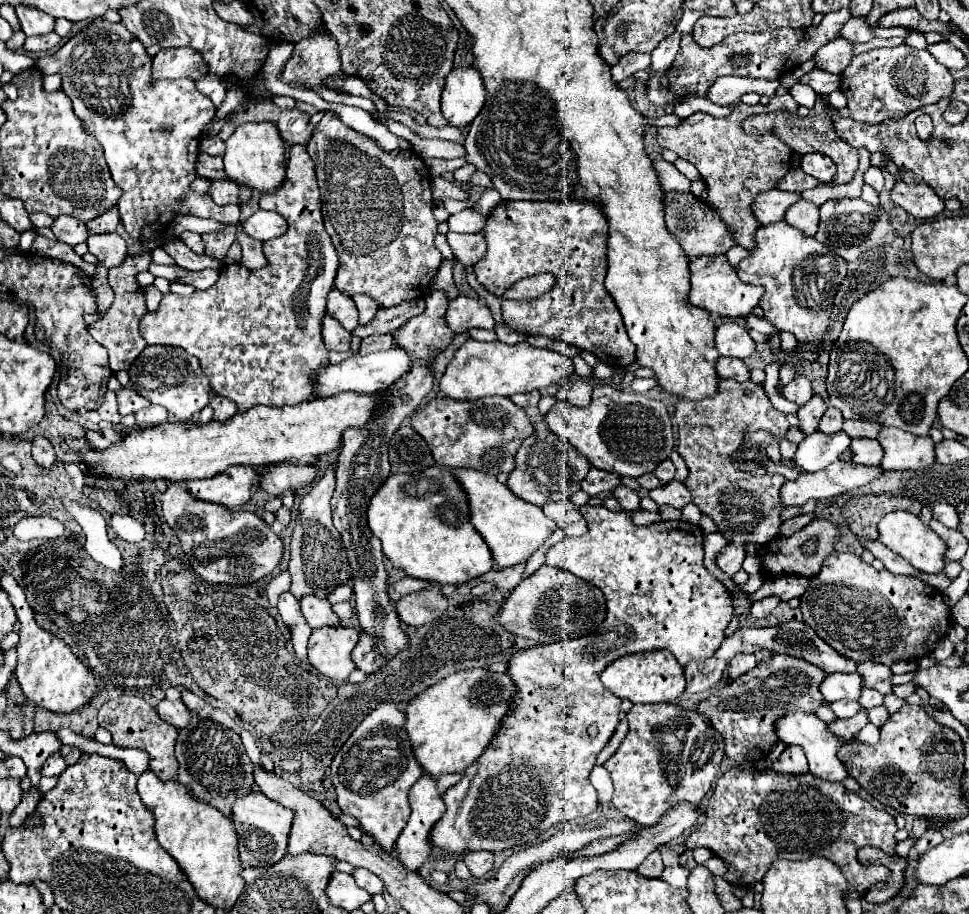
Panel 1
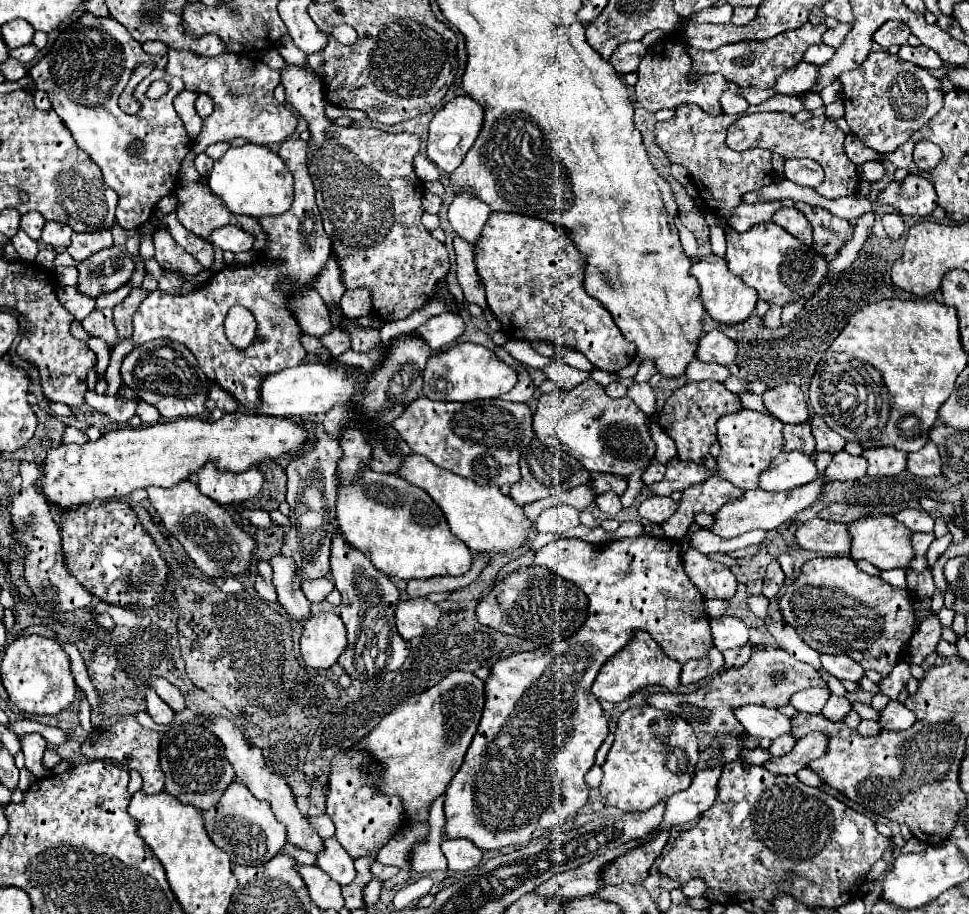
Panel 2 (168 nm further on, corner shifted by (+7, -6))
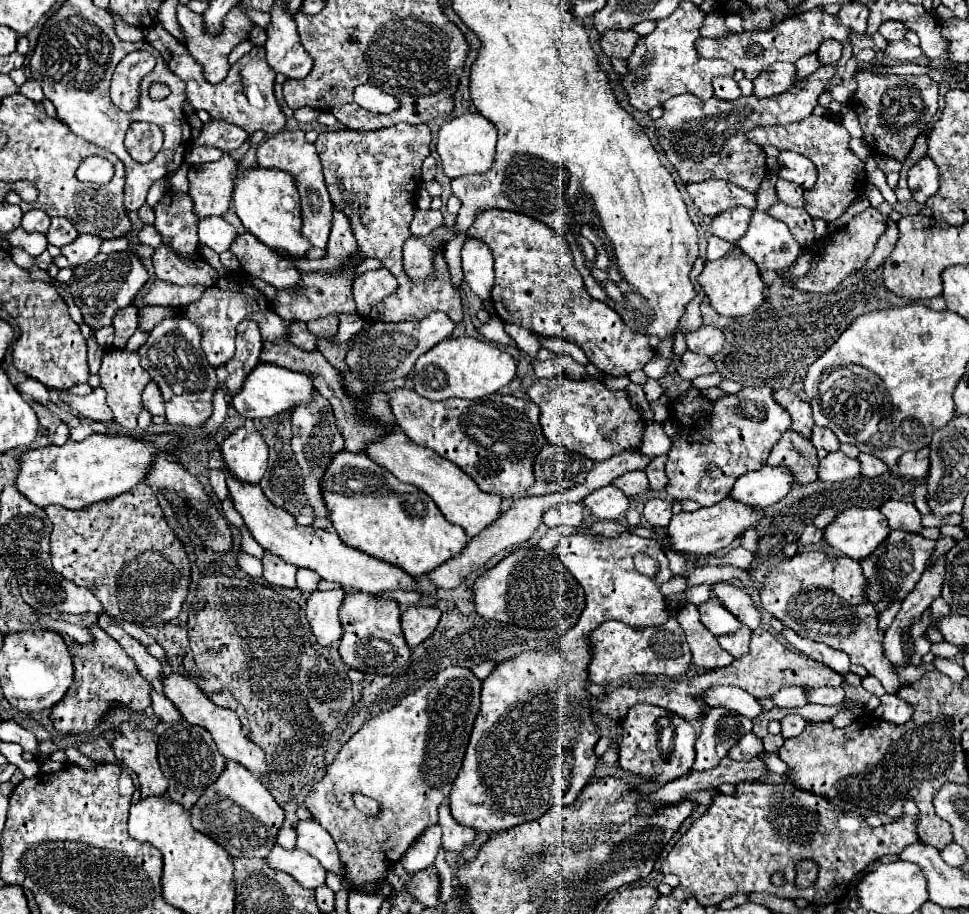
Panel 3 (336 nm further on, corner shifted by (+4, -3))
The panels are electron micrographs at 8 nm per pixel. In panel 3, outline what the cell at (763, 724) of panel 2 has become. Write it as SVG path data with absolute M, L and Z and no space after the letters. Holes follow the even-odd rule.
M712 687L704 693L704 701L708 701L710 707L726 707L748 719L756 719L764 713L764 707L752 695L738 687Z

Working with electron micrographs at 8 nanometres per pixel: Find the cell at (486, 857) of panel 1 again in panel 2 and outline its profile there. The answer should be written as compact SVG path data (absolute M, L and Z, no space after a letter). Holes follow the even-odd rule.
M445 838L441 844L441 850L447 858L447 866L453 872L465 872L469 868L475 868L481 864L481 850L469 842L469 840L453 840L453 838Z

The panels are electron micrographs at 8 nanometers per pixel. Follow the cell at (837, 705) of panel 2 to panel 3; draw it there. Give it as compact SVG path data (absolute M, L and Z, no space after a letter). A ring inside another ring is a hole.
M822 687L822 689L808 689L808 699L810 703L820 703L820 705L838 705L844 701L844 689L842 687Z

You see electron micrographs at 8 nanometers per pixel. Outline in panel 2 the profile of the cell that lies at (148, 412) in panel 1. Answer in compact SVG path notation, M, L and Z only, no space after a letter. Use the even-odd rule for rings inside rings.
M141 400L139 406L137 406L137 416L143 420L143 424L155 424L155 422L161 418L159 410L157 410L155 406L143 402L143 400Z

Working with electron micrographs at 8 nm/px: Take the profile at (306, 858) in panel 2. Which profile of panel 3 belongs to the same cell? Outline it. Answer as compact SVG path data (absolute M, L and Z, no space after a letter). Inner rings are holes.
M284 823L278 831L278 845L284 849L296 849L296 829L290 823Z

